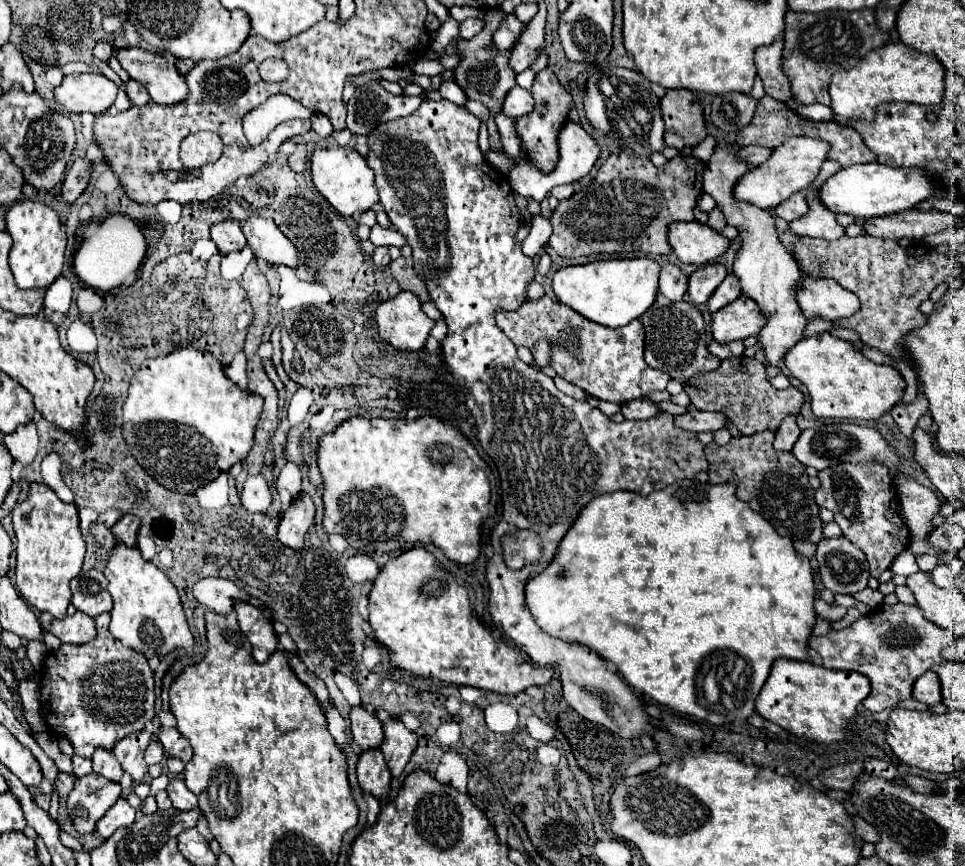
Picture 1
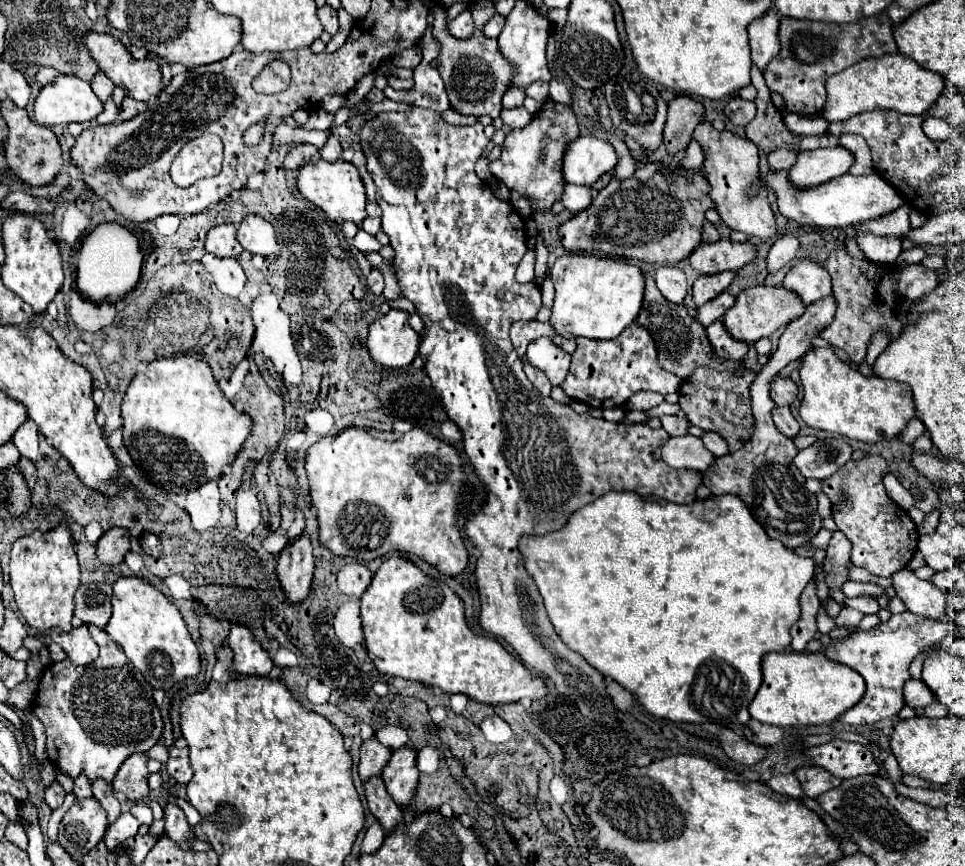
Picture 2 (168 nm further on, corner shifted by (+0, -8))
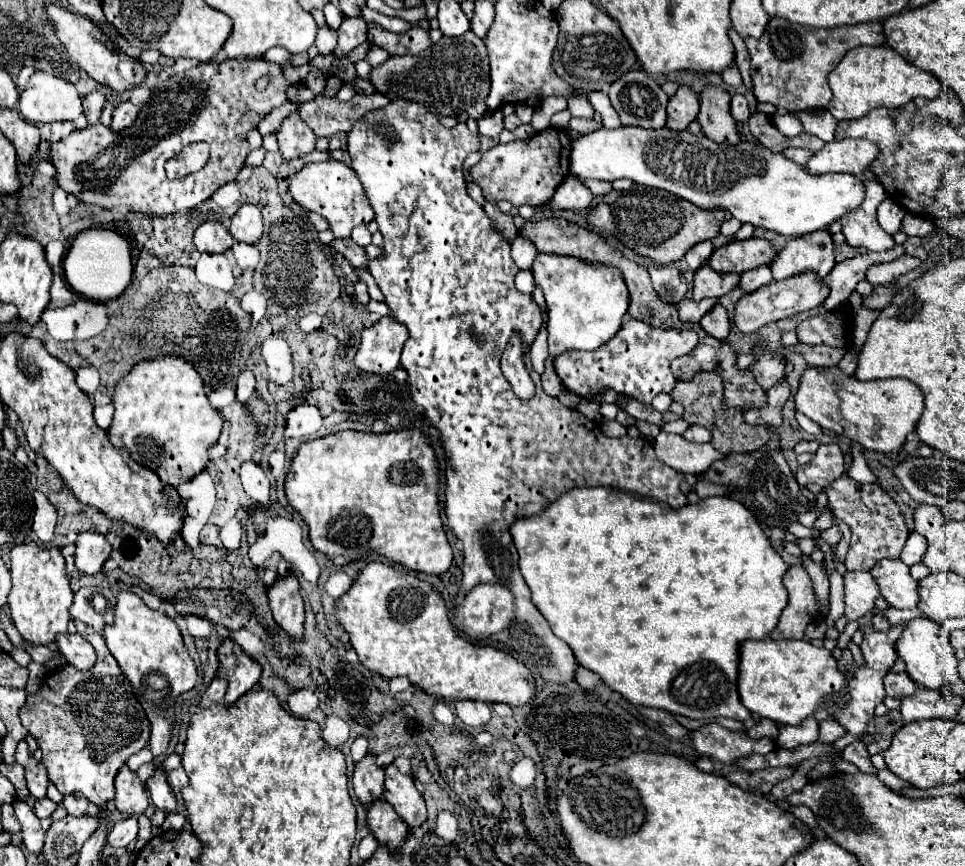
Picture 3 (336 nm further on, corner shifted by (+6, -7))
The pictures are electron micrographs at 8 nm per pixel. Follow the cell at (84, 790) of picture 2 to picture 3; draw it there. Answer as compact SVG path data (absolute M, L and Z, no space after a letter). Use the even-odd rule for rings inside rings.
M67 794L63 798L63 806L67 808L67 814L71 816L95 816L99 812L99 808L95 804L91 804L89 800L85 800L85 796L81 794Z

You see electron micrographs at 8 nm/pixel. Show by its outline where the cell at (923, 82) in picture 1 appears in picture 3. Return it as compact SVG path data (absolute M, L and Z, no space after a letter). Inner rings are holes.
M859 46L849 50L843 60L831 70L829 86L833 92L831 104L827 110L837 120L861 118L873 108L901 108L917 96L923 98L937 98L941 90L941 82L937 76L915 68L913 64L905 62L891 46Z

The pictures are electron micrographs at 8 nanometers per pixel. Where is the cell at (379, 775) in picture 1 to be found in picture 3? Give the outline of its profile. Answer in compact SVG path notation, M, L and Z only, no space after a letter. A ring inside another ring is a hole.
M377 798L367 808L367 824L373 836L377 836L379 844L397 850L409 832L409 826L397 816L397 812L387 804L387 800Z

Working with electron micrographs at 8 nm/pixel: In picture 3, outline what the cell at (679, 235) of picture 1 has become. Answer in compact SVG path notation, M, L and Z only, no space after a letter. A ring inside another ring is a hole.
M763 238L733 240L717 250L709 258L709 266L717 272L737 272L743 274L761 264L769 264L773 258L773 248Z

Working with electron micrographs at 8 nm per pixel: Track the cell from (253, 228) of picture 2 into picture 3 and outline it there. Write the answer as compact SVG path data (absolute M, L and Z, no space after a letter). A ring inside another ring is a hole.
M245 204L237 210L237 214L231 218L231 236L237 242L245 244L257 244L263 236L263 218L257 206Z

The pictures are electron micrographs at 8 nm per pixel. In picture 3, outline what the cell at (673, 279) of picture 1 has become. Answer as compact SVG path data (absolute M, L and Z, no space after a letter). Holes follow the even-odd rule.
M653 264L653 266L649 266L649 274L653 280L653 288L661 300L665 300L669 304L679 304L685 298L687 282L675 266Z

